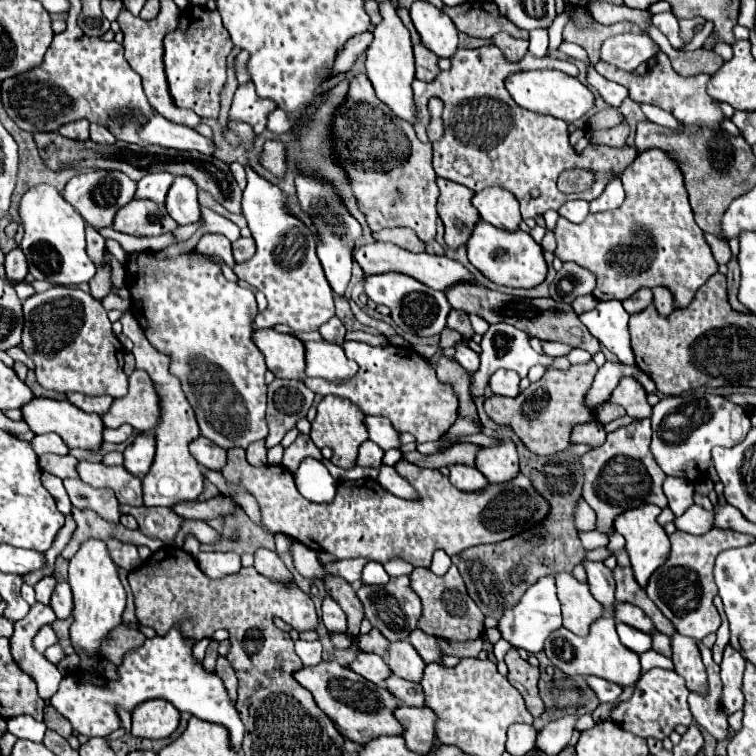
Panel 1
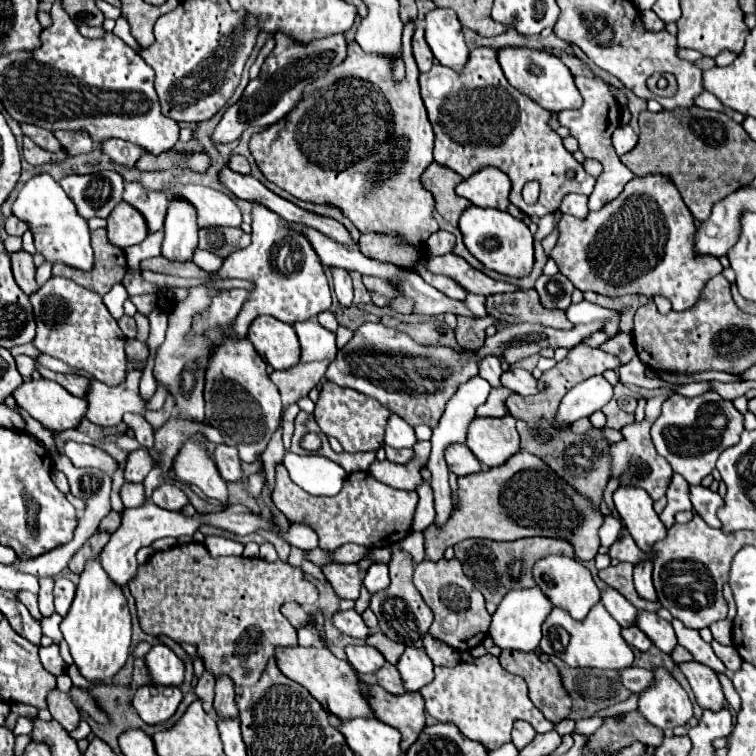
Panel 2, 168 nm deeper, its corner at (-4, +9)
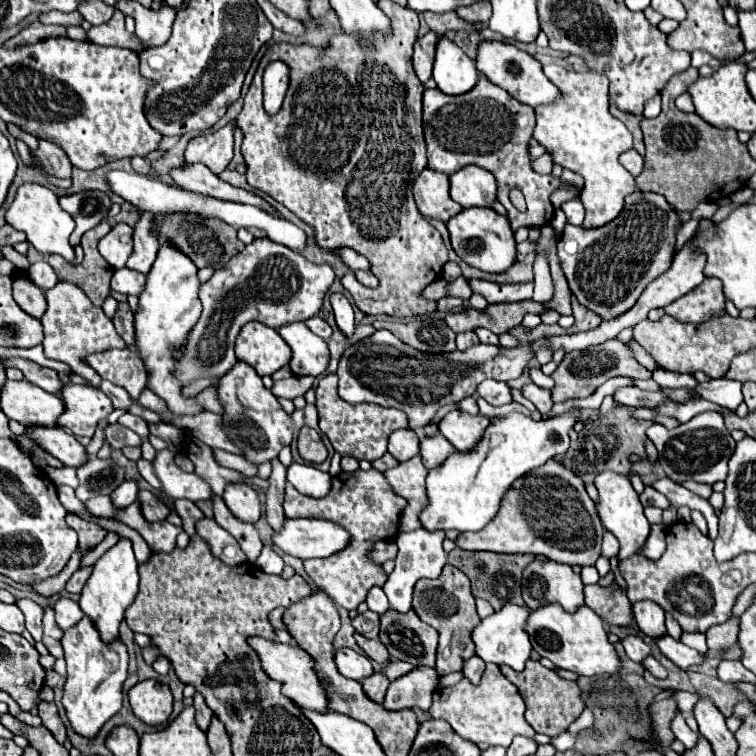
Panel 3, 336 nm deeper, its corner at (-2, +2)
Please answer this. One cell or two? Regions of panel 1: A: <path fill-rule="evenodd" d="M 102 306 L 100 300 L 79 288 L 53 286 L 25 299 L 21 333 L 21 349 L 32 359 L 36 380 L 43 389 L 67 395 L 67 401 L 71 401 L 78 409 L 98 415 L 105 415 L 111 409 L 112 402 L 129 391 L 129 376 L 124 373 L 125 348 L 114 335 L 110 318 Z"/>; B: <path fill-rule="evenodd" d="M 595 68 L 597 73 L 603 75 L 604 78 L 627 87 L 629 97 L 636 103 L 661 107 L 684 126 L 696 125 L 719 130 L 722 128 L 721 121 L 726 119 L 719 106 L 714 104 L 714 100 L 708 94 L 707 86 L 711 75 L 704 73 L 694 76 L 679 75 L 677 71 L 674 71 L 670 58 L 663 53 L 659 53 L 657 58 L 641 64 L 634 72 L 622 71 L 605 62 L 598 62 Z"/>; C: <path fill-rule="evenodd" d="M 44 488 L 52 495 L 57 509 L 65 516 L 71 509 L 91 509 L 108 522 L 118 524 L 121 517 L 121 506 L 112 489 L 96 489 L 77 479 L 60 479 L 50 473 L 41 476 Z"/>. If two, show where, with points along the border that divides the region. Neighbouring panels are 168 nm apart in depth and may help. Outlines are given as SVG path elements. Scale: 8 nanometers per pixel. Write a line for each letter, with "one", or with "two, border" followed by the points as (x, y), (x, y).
A: two, border (66, 394), (68, 392), (82, 392), (89, 396), (107, 394), (114, 400)
B: one
C: two, border (63, 479), (63, 487), (73, 507)

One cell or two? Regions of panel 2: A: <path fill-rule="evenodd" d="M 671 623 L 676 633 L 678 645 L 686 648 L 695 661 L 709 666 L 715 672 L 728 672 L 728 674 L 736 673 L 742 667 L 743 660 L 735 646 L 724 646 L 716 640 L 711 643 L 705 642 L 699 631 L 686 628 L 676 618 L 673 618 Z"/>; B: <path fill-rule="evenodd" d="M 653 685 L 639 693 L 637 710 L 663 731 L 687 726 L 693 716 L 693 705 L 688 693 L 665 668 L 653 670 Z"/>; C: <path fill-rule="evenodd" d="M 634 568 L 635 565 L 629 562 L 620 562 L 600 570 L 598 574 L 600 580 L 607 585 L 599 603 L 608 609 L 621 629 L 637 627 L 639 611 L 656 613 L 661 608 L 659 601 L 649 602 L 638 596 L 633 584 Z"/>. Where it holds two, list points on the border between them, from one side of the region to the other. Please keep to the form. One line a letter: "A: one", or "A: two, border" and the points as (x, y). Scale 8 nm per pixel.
A: two, border (711, 643), (711, 648), (726, 671)
B: one
C: two, border (607, 587), (616, 589), (638, 611)

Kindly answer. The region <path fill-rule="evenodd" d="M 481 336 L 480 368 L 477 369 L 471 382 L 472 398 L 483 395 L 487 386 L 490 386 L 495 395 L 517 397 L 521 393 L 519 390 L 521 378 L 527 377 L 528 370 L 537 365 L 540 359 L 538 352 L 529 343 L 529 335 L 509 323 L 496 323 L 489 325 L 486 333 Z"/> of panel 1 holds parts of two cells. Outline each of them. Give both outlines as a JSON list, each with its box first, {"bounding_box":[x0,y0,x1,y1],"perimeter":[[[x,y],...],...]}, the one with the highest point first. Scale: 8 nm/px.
[{"bounding_box":[470,323,540,398],"perimeter":[[[496,323],[495,325],[489,325],[486,333],[482,336],[480,341],[480,347],[482,347],[482,353],[480,356],[480,368],[477,369],[473,382],[471,382],[470,394],[472,398],[483,395],[485,392],[484,388],[488,386],[488,380],[490,376],[497,370],[512,370],[516,372],[520,378],[527,377],[528,370],[537,365],[540,355],[538,352],[531,347],[529,343],[529,335],[516,329],[509,323]]]},{"bounding_box":[488,369,521,397],"perimeter":[[[500,369],[490,376],[488,386],[495,395],[517,397],[521,393],[520,382],[521,378],[516,372]]]}]

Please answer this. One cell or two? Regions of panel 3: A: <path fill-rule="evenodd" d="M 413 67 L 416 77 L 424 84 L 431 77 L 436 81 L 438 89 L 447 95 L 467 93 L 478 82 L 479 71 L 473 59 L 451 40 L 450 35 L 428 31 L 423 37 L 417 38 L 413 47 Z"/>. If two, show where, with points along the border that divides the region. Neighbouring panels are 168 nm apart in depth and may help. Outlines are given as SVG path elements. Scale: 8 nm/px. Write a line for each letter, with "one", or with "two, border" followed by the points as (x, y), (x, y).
A: two, border (439, 34), (434, 44), (431, 76)

